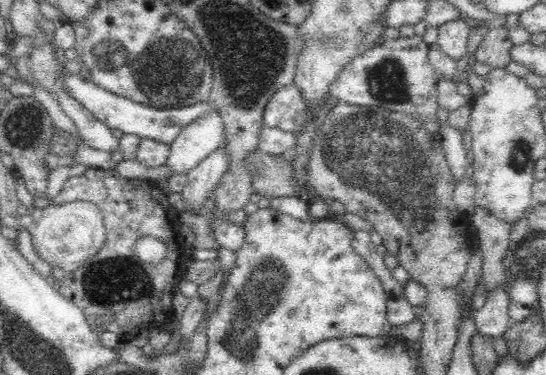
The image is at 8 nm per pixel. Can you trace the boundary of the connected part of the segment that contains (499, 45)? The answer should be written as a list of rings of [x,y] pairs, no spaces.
[[[490,26],[475,50],[475,60],[492,69],[504,67],[511,61],[509,52],[515,44],[504,27]]]

